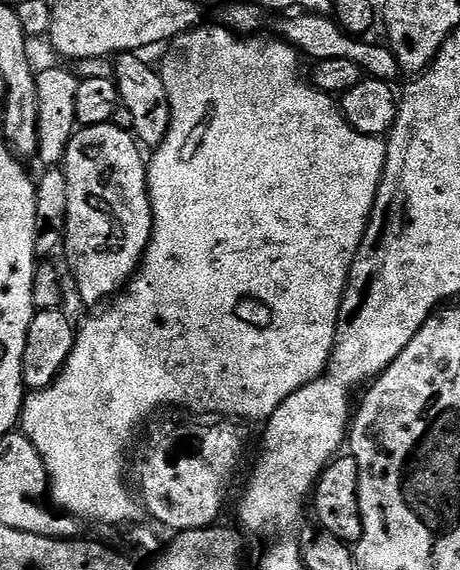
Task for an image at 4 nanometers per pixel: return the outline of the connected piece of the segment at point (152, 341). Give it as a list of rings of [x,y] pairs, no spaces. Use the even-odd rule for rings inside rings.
[[[201,24],[175,39],[167,47],[169,50],[164,63],[159,63],[160,75],[168,86],[172,119],[166,140],[155,147],[153,154],[156,155],[147,163],[152,239],[132,281],[111,299],[110,304],[96,312],[101,314],[86,319],[81,326],[79,323],[74,348],[60,375],[52,381],[52,385],[31,391],[25,397],[24,409],[20,411],[19,429],[28,437],[30,444],[34,444],[38,456],[44,461],[51,501],[63,513],[81,520],[93,518],[96,522],[133,521],[132,513],[137,503],[134,498],[132,503],[128,486],[124,483],[124,473],[127,470],[129,473],[130,451],[134,446],[131,438],[137,437],[138,431],[153,417],[151,414],[159,406],[185,406],[188,410],[205,410],[212,414],[208,416],[223,416],[228,420],[249,418],[252,422],[263,423],[288,396],[320,377],[328,367],[350,268],[366,236],[368,223],[372,221],[378,188],[384,178],[388,143],[383,137],[355,130],[344,118],[337,99],[317,90],[311,81],[306,80],[306,74],[300,71],[302,55],[299,50],[295,50],[289,42],[264,37],[248,36],[242,40],[241,35],[233,34],[223,24]]]

